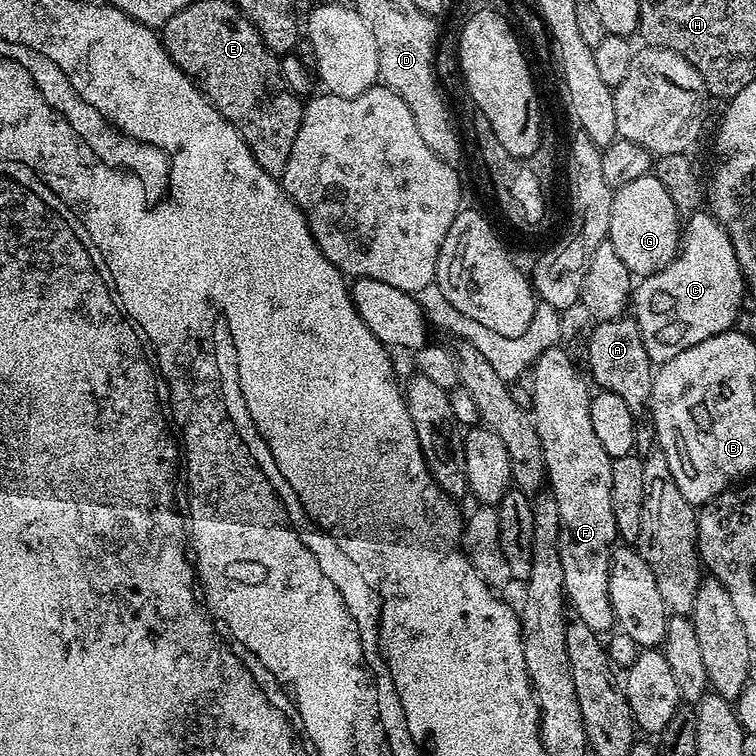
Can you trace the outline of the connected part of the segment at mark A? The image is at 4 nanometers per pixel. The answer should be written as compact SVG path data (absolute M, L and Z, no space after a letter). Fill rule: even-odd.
M623 316L614 320L599 321L588 338L586 358L592 374L591 379L599 389L612 392L626 401L626 406L634 415L635 446L637 455L645 456L655 451L656 431L654 430L652 394L654 365L646 354L641 332L635 319Z

